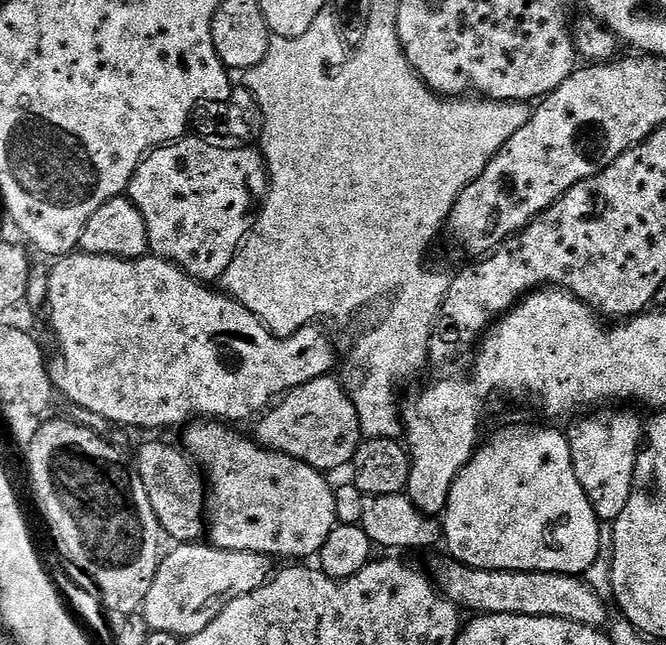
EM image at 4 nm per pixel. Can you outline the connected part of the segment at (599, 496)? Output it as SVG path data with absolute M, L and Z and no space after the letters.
M616 412L613 416L596 416L593 420L584 420L576 428L576 433L570 436L572 445L572 465L574 474L578 476L578 482L596 519L601 522L611 522L626 510L626 504L630 502L632 483L634 482L634 470L636 469L636 457L642 444L642 420L631 416L628 412Z

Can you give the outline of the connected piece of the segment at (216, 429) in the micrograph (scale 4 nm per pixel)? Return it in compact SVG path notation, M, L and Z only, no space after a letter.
M208 422L193 423L187 429L183 444L193 457L201 456L204 460L228 456L228 464L212 464L208 472L206 468L207 479L208 476L212 479L212 500L216 503L211 543L231 552L277 556L284 560L280 562L304 562L307 556L319 554L337 526L334 488L328 485L329 477L309 464L261 448L251 439L232 444L231 438L220 428L223 427Z

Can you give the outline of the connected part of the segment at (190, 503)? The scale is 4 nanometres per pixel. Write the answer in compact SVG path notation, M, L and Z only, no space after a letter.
M144 444L144 445L142 445L141 448L138 449L136 452L136 468L134 467L134 472L135 472L135 475L138 477L139 487L143 488L144 493L147 494L148 497L150 498L150 506L154 510L154 514L156 515L157 522L160 523L161 533L163 533L163 535L165 537L167 537L167 539L169 536L170 539L176 540L176 541L172 541L172 542L175 542L177 545L195 544L195 543L197 543L197 541L199 541L201 539L201 536L200 536L200 476L201 476L201 480L202 480L202 472L201 472L201 469L199 472L199 470L196 469L194 465L191 464L191 462L193 463L193 461L191 459L189 459L189 457L187 455L185 455L185 453L183 451L181 451L181 449L179 447L177 447L177 448L178 449L167 448L167 446L164 444Z

